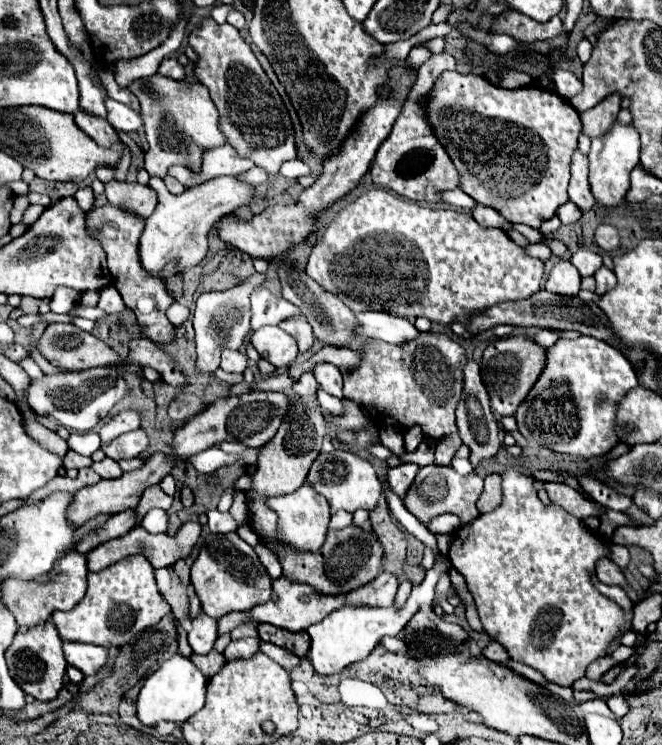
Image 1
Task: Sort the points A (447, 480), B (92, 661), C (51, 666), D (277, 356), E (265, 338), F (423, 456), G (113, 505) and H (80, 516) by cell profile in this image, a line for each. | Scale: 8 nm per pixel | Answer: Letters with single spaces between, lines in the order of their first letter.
A
B
C
D E
F
G H

